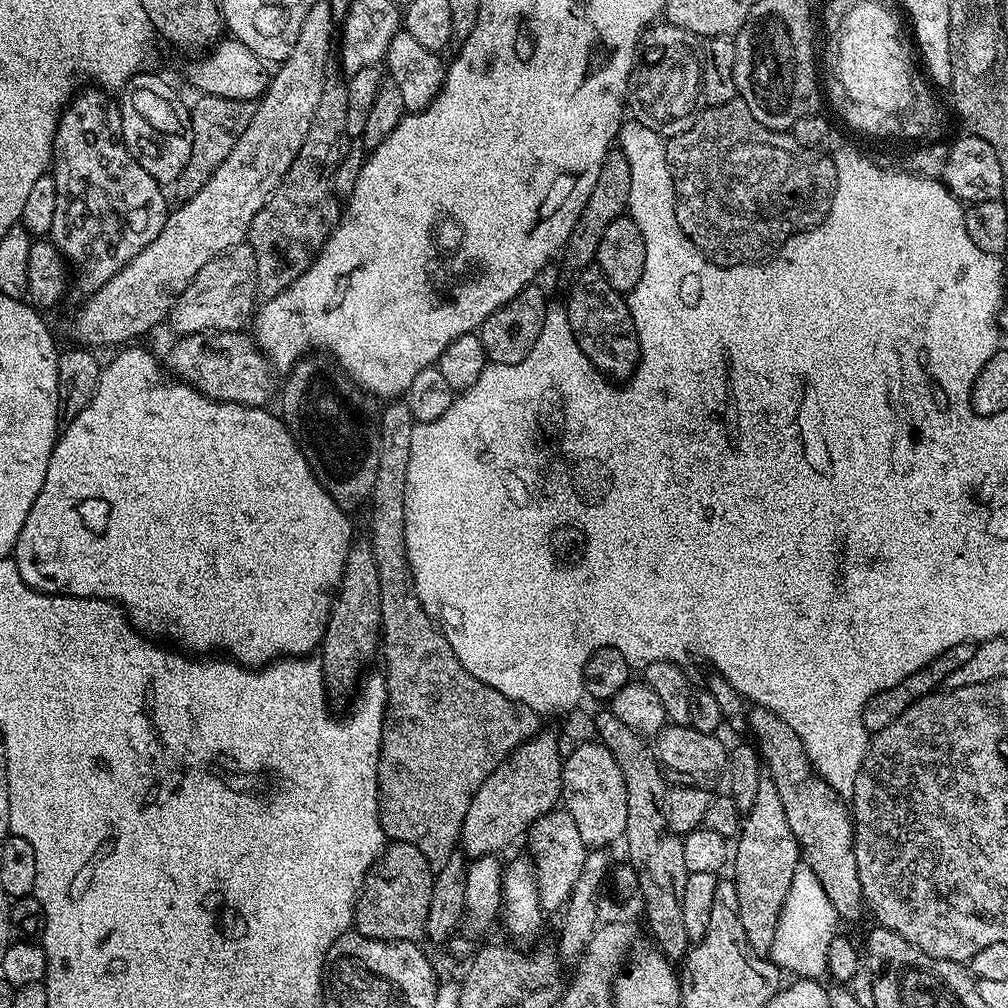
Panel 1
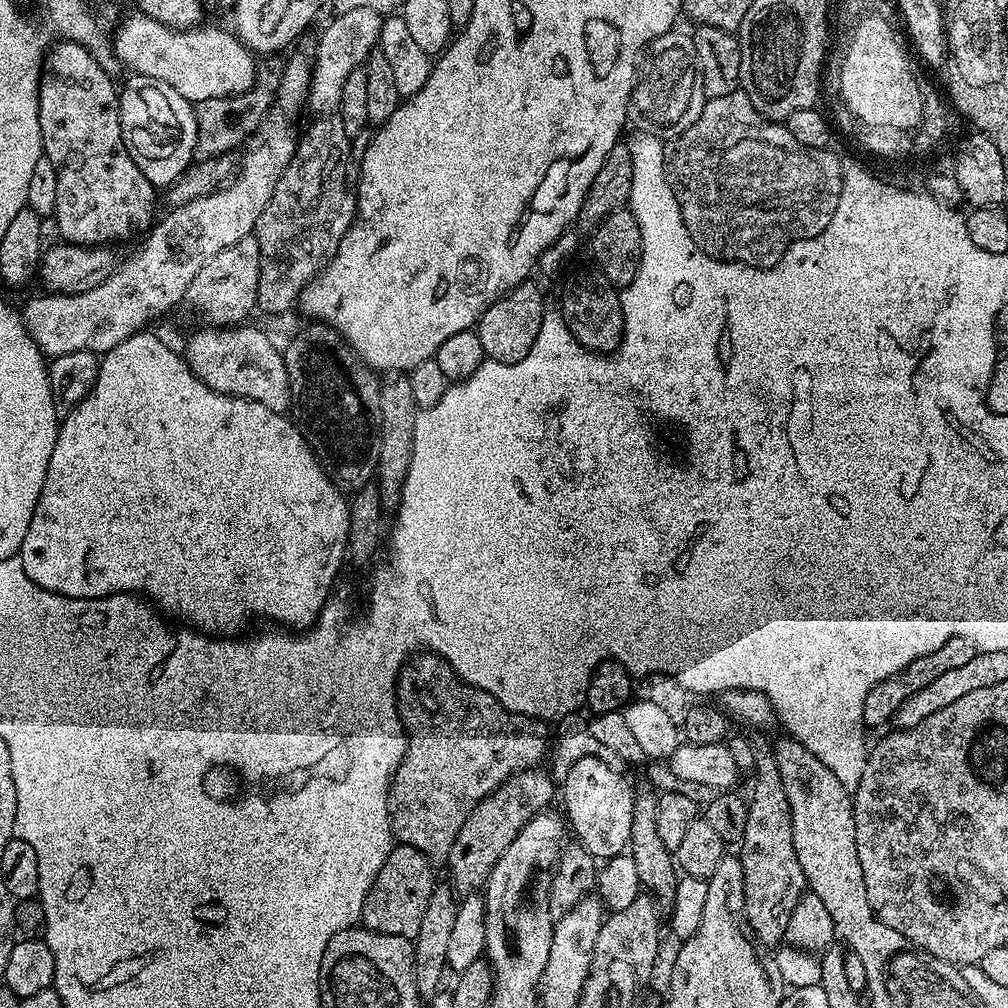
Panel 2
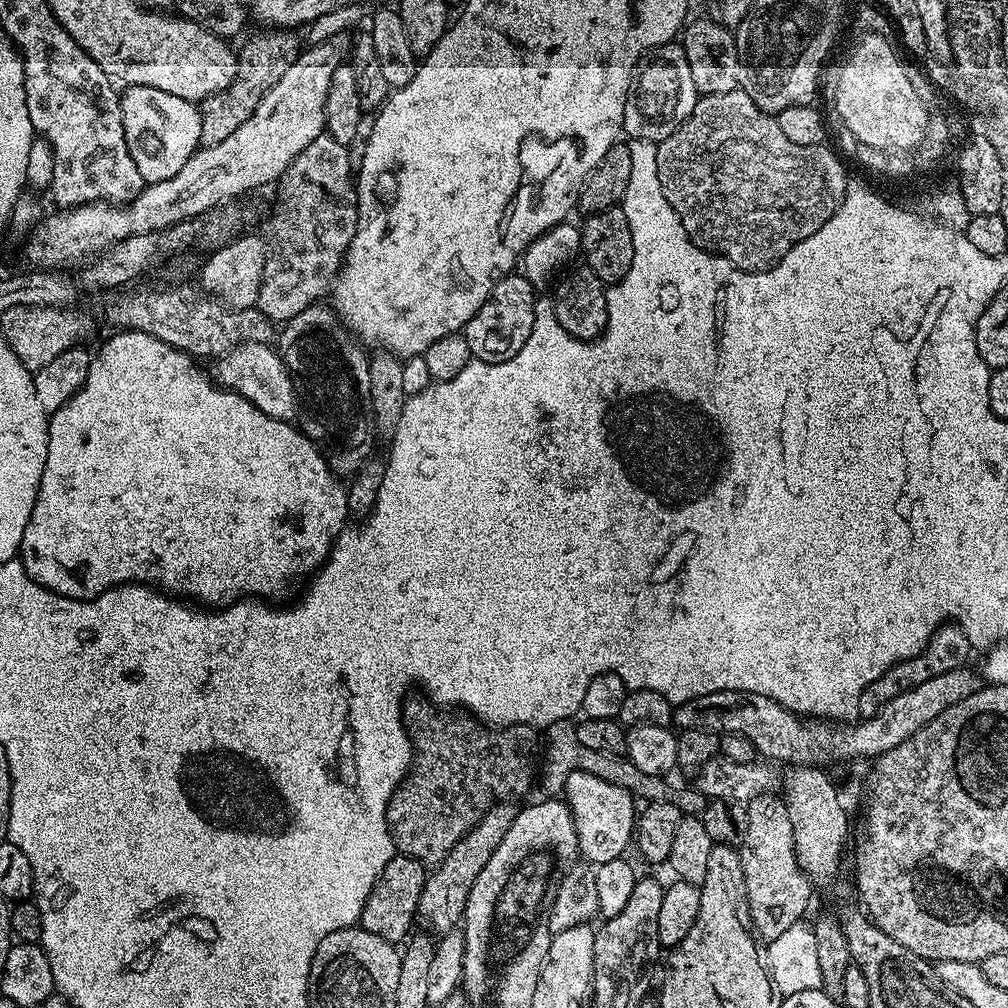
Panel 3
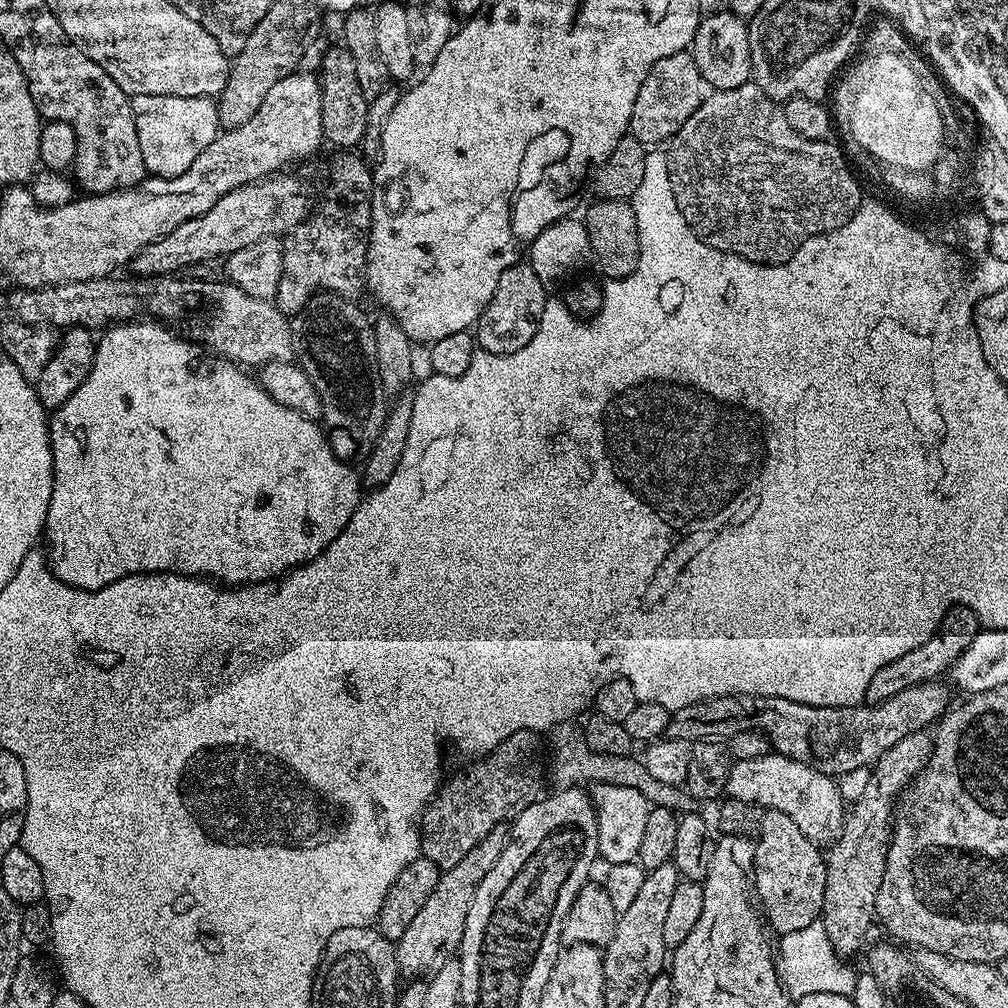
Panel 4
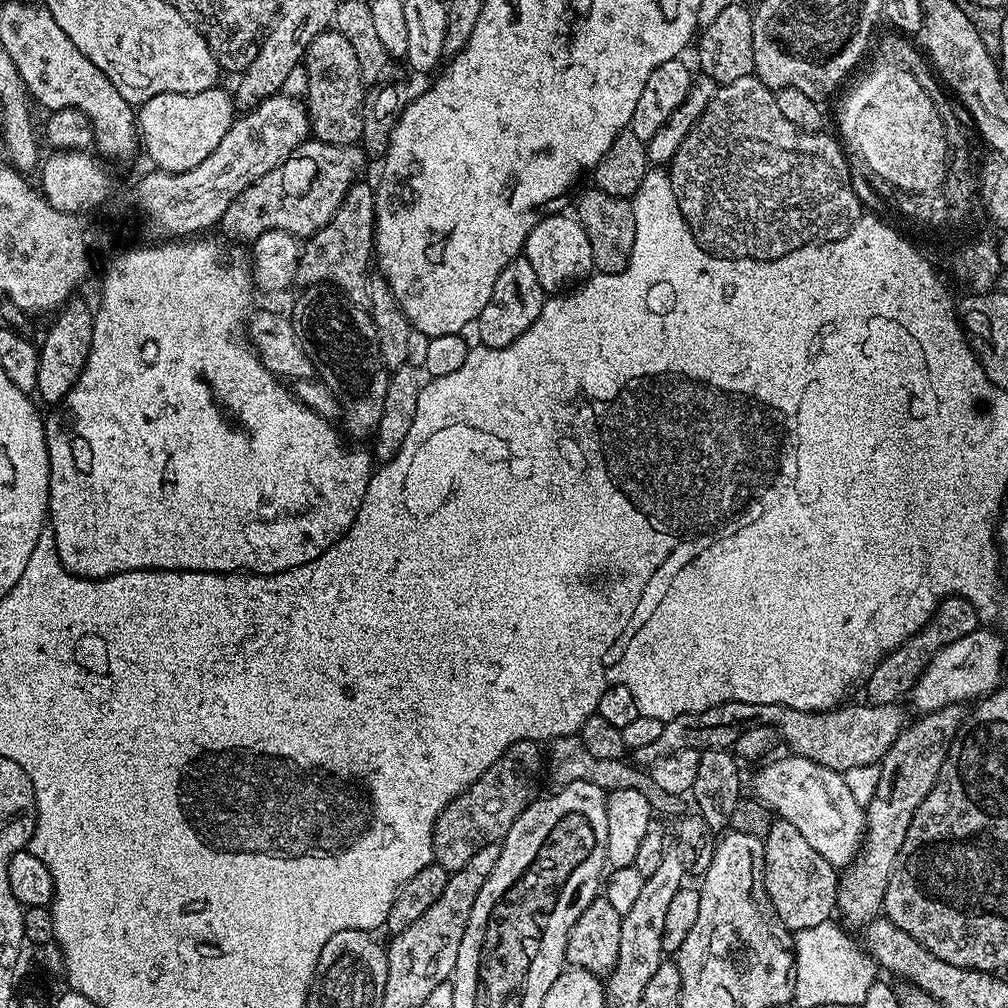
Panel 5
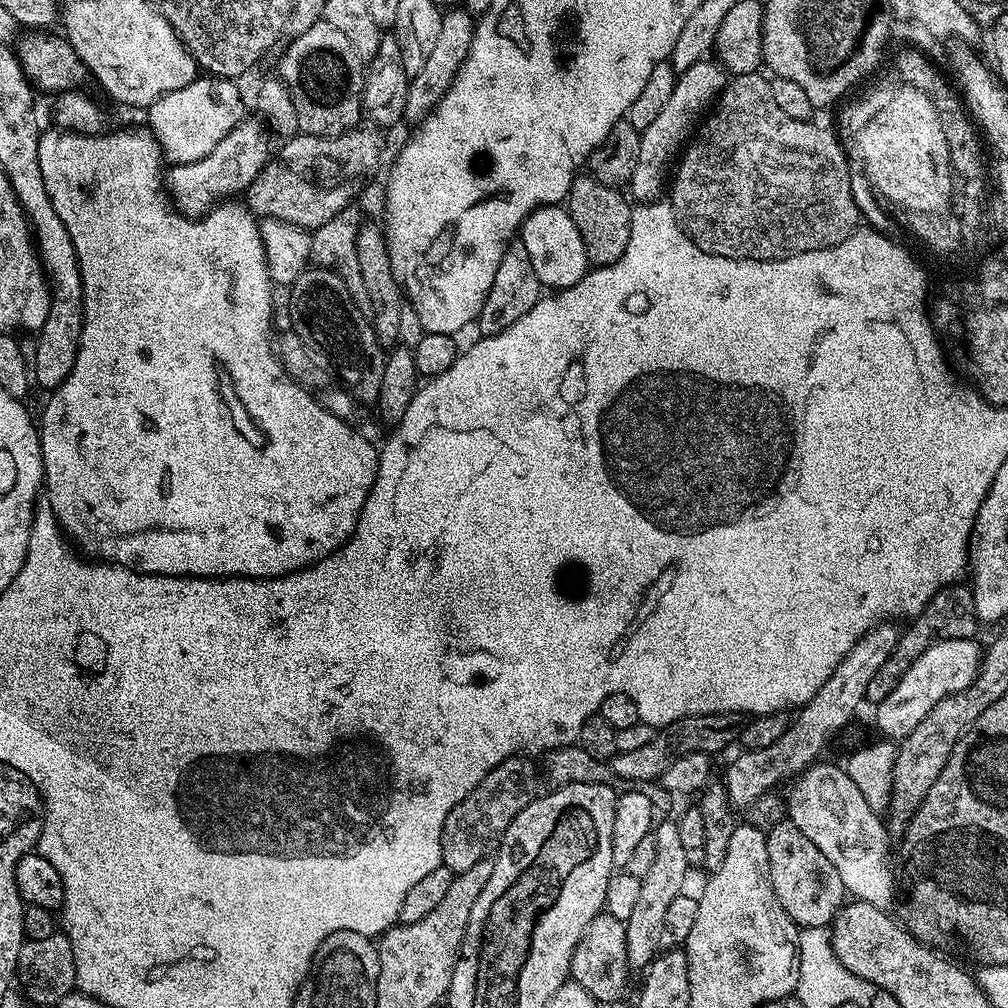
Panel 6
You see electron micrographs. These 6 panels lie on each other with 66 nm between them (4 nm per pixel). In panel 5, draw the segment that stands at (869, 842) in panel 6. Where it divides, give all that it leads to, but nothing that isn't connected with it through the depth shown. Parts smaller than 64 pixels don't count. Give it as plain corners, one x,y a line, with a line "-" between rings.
784,754
781,760
772,758
767,761
756,772
756,777
752,780
751,795
757,800
771,808
779,819
790,822
790,826
798,826
802,838
822,854
833,866
847,866
856,858
856,853
860,851
862,837
864,834
864,808
861,801
854,798
850,786
844,780
844,773
835,772
826,766
818,766
810,758
802,758
791,754

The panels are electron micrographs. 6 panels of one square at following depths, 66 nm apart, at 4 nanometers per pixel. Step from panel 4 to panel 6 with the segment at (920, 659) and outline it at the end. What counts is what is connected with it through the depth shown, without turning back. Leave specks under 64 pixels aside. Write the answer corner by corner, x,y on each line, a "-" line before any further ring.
957,582
950,584
946,588
939,588
930,598
930,602
920,611
920,615
911,621
912,624
907,629
901,631
900,640
896,643
896,649
882,662
882,670
870,678
867,699
872,702
879,702
894,690
894,686
902,678
902,674
909,666
919,658
926,649
934,646
943,640
970,640
977,634
978,619
974,613
975,599
972,596
972,589
967,583

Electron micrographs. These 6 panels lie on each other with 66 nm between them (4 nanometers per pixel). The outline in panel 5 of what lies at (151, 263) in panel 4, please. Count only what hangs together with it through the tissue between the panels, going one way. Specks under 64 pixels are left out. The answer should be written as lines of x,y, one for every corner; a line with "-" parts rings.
309,138
274,170
262,174
232,199
220,220
219,231
224,231
223,235
232,242
254,241
266,230
286,230
297,238
313,236
334,218
350,186
361,179
364,164
366,153
359,143
327,144

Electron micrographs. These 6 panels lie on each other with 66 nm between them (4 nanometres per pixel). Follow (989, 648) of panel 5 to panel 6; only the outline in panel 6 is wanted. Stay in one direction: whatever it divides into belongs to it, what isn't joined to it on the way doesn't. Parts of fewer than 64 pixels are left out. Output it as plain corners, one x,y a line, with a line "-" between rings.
975,639
970,640
943,640
930,646
912,663
902,674
902,678
886,694
886,698
875,705
876,728
881,737
892,742
899,742
950,694
958,694
966,690
974,682
980,669
982,659
981,645
976,645

